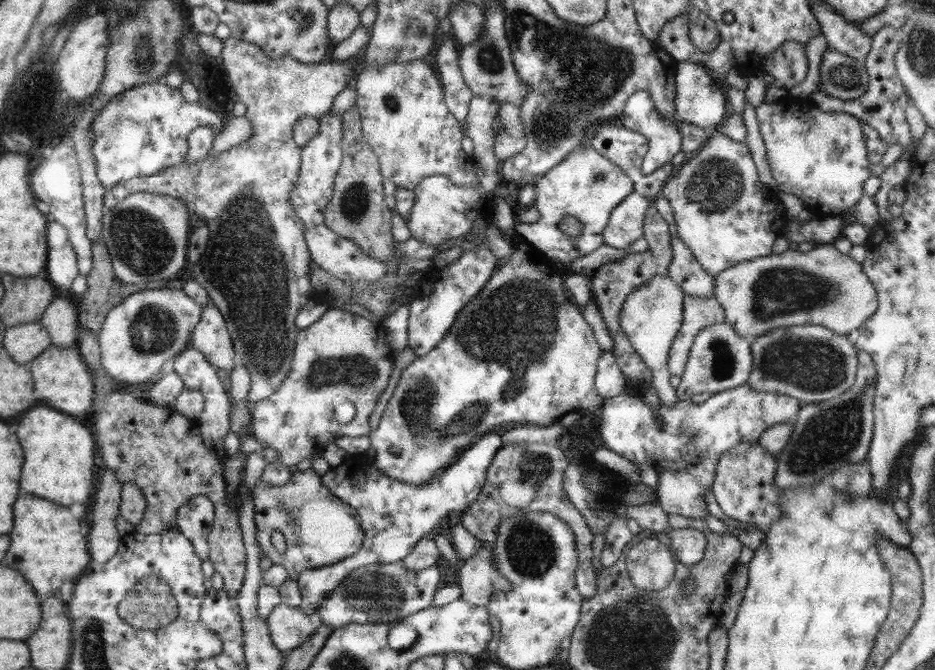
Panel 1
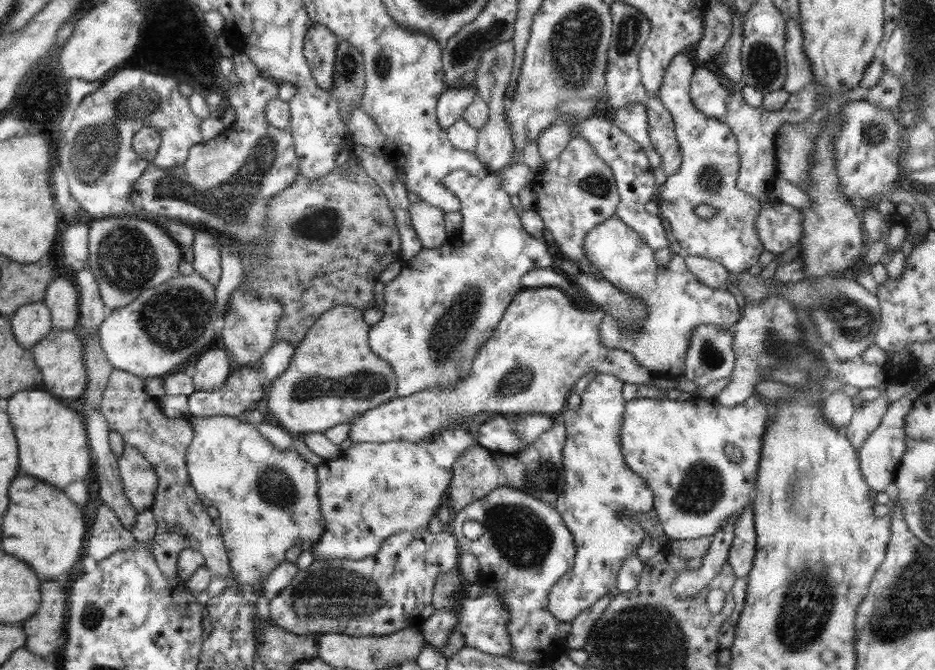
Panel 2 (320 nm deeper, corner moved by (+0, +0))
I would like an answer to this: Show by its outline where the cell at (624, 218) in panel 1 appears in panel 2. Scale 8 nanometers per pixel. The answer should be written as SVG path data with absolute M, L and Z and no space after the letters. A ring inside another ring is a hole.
M616 216L592 228L584 239L583 249L585 258L591 260L604 280L630 295L640 297L648 311L648 316L642 322L642 330L638 334L624 336L618 319L608 310L599 308L604 314L600 324L600 339L604 341L604 347L625 350L634 356L640 367L656 373L658 377L676 379L683 375L690 337L696 327L730 327L738 320L738 302L732 293L726 289L712 288L694 276L686 266L683 253L673 253L670 262L661 267L656 262L655 250Z

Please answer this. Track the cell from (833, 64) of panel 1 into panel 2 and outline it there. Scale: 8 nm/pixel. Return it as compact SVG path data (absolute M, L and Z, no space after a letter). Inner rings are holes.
M786 19L786 40L784 52L786 55L787 75L783 84L786 92L795 93L806 86L813 86L813 74L810 61L803 51L803 32L798 22Z

